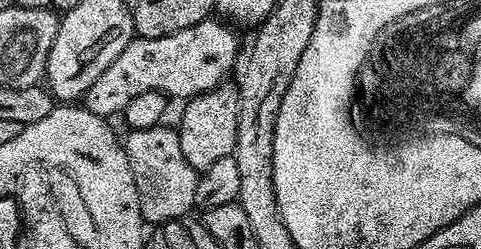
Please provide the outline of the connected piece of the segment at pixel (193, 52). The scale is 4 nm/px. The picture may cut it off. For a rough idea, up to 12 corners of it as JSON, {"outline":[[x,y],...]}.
{"outline":[[223,19],[135,40],[85,108],[111,119],[145,92],[224,84],[239,37]]}

